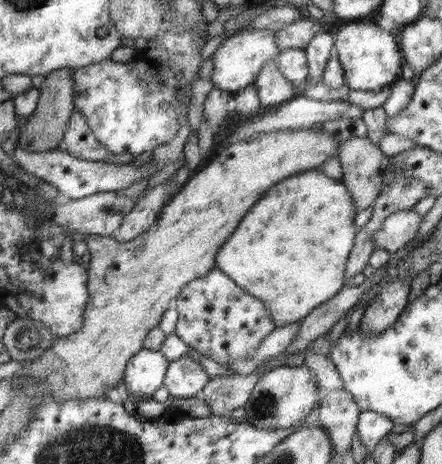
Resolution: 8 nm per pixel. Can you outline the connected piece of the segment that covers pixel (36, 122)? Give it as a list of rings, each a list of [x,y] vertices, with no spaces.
[[[74,69],[56,70],[45,76],[46,81],[40,89],[37,107],[27,119],[27,125],[22,127],[22,133],[17,139],[16,148],[26,149],[33,153],[62,149],[60,144],[63,143],[66,126],[68,126],[70,116],[74,110],[75,82],[72,70]]]

